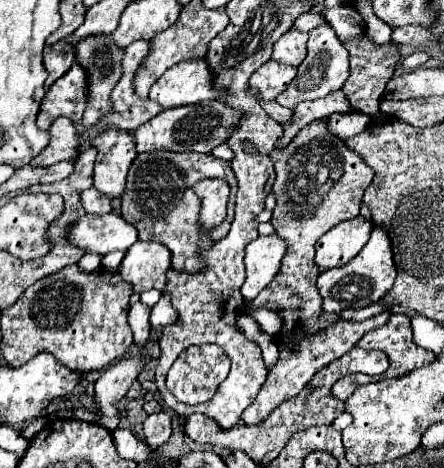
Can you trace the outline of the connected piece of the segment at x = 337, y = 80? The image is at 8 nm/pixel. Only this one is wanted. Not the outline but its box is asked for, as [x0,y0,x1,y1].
[276,24,348,108]

